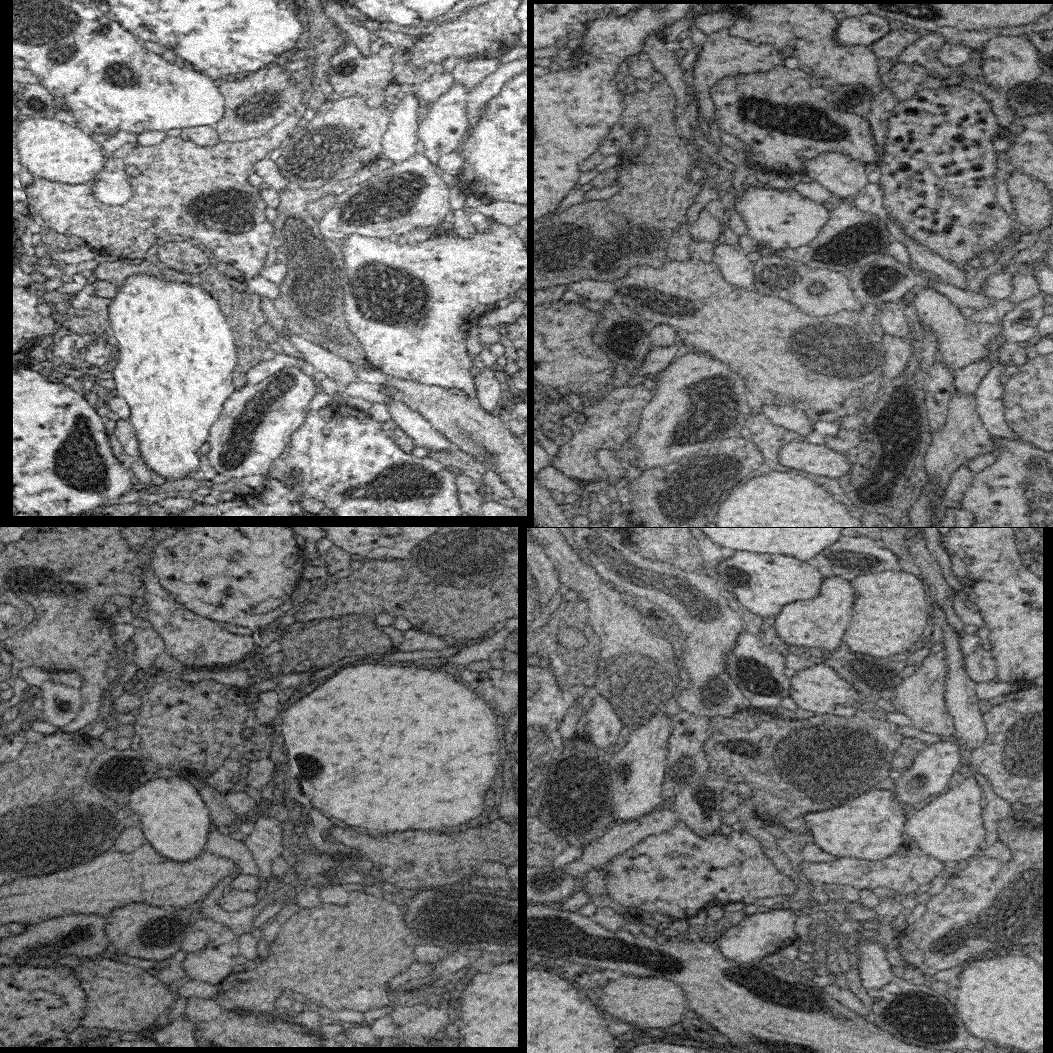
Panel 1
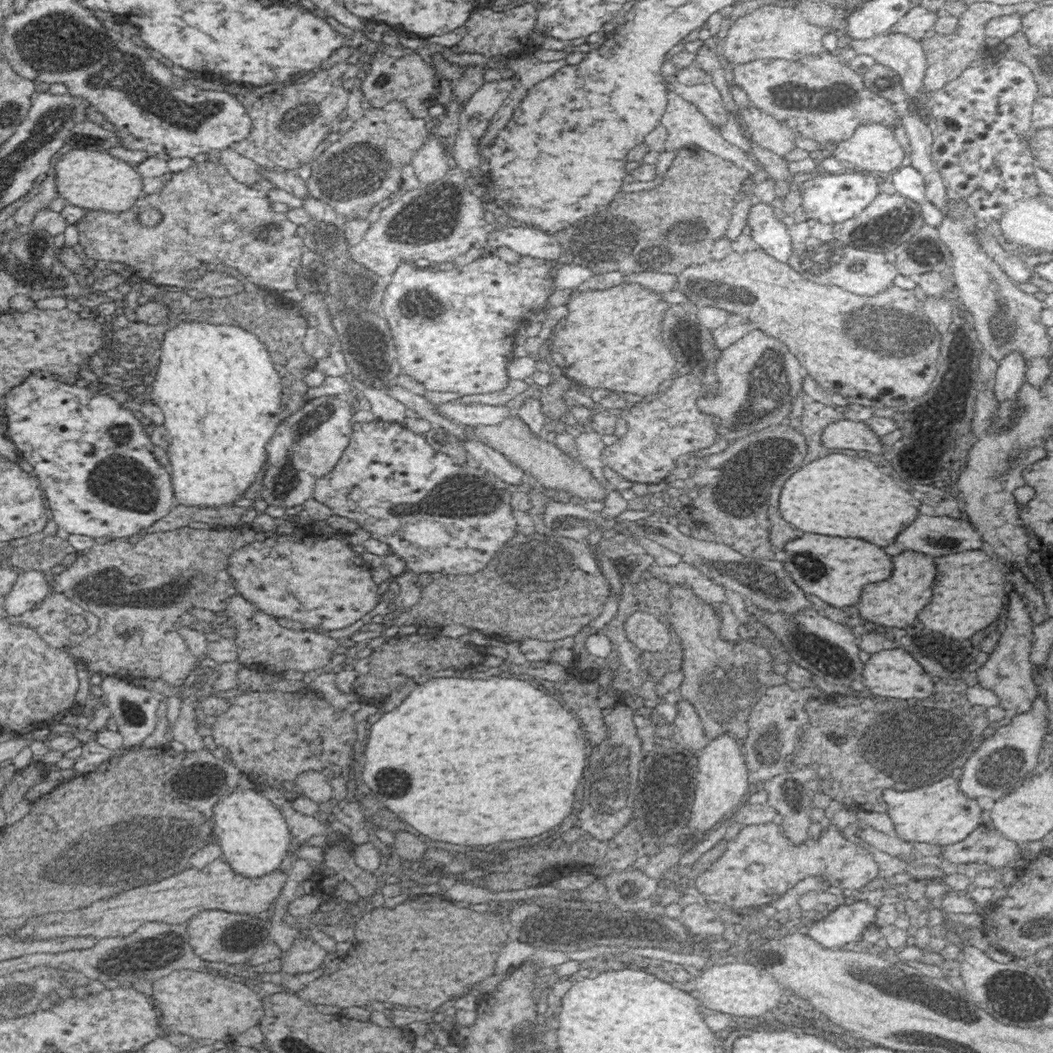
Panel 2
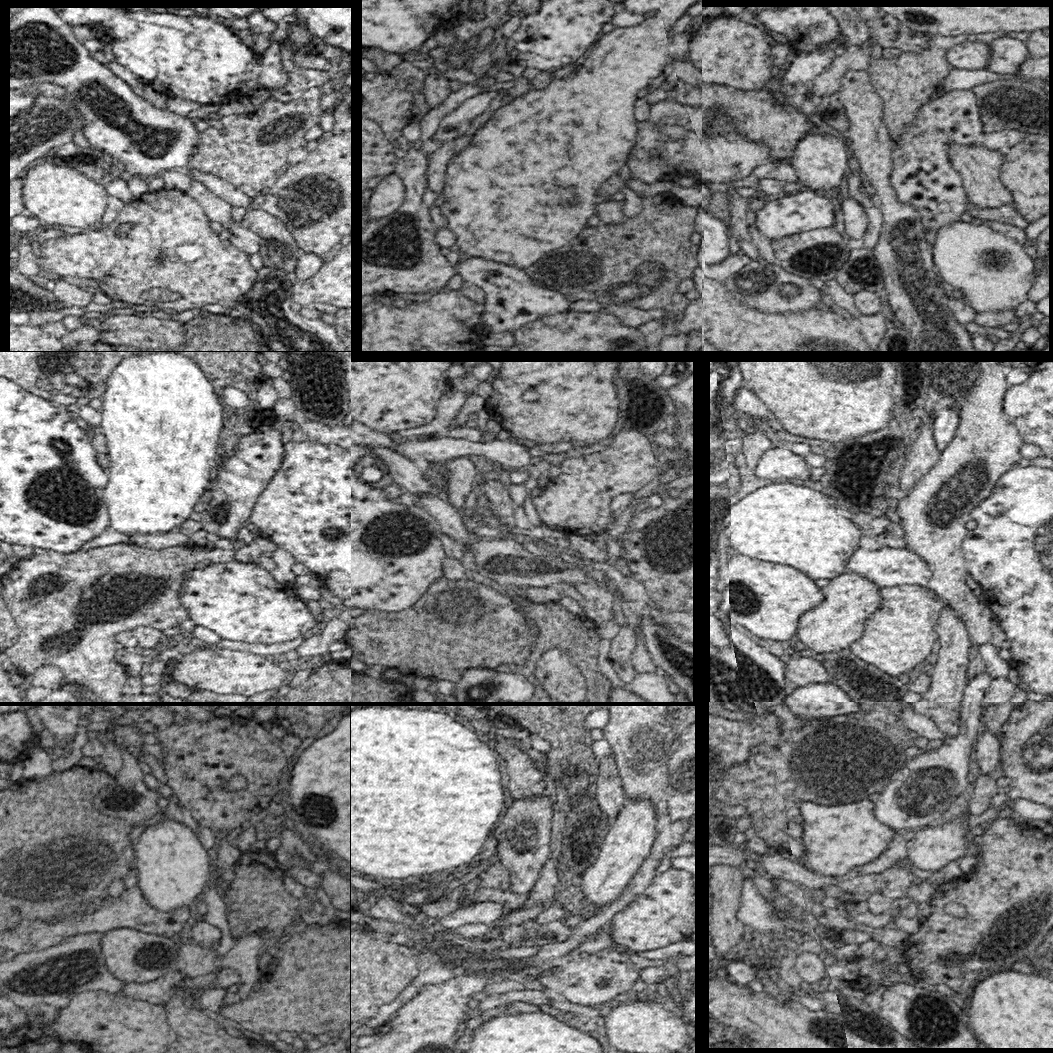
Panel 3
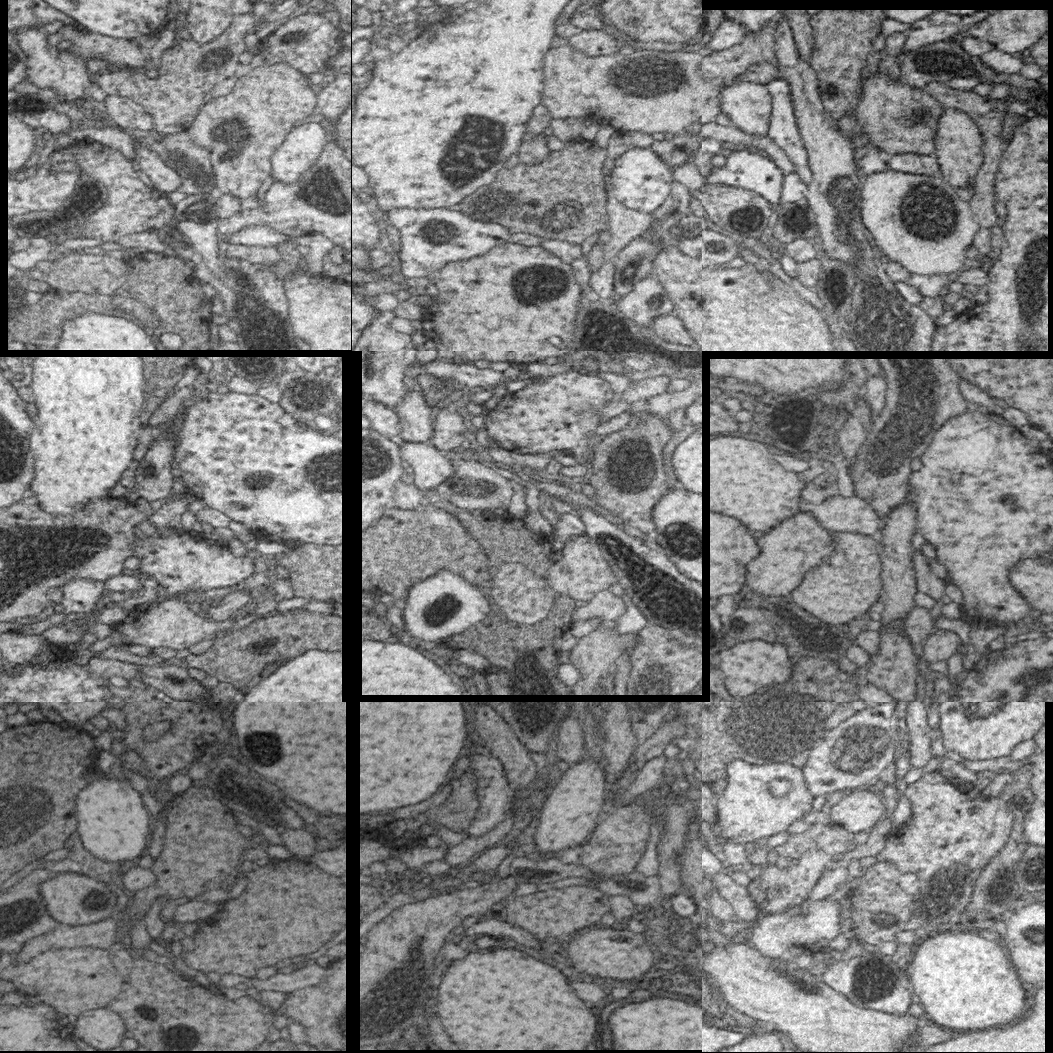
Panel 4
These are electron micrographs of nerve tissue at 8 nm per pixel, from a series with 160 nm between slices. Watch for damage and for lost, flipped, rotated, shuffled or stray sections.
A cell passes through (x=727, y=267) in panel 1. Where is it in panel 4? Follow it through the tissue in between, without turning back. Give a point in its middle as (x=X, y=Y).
(x=640, y=180)

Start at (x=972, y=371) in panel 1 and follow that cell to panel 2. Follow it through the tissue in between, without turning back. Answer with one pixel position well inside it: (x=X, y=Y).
(x=1012, y=372)

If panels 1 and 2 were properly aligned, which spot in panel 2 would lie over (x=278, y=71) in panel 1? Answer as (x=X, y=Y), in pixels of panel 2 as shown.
(x=312, y=88)

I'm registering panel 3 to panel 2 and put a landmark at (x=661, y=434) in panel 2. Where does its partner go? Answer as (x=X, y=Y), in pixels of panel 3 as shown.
(x=595, y=476)

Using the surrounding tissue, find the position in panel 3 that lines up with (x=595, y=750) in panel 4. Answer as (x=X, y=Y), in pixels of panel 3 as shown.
(x=631, y=827)

